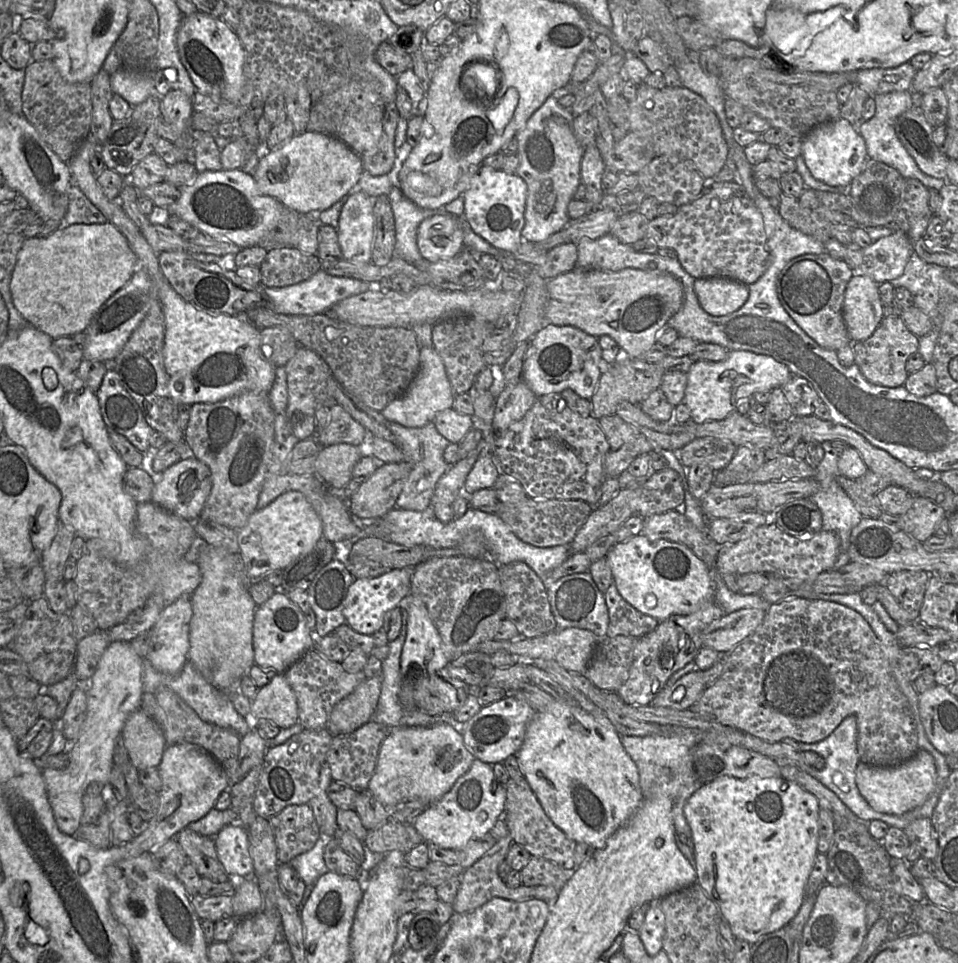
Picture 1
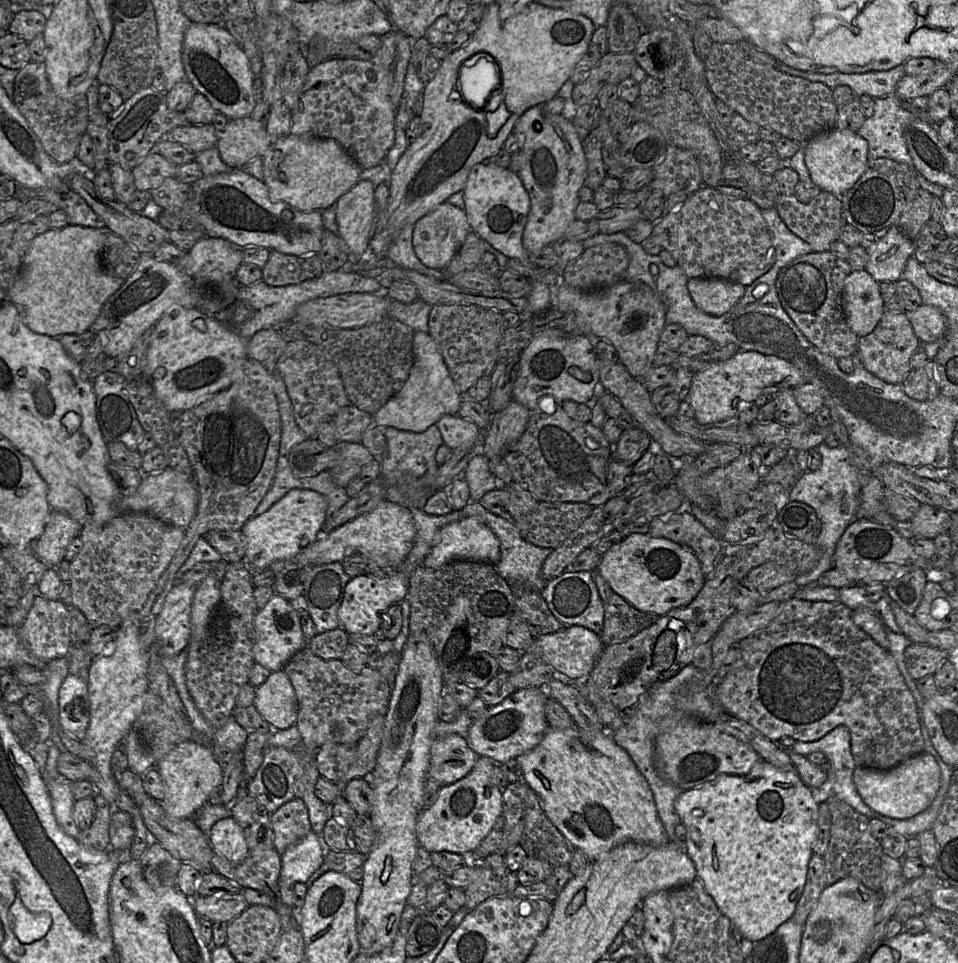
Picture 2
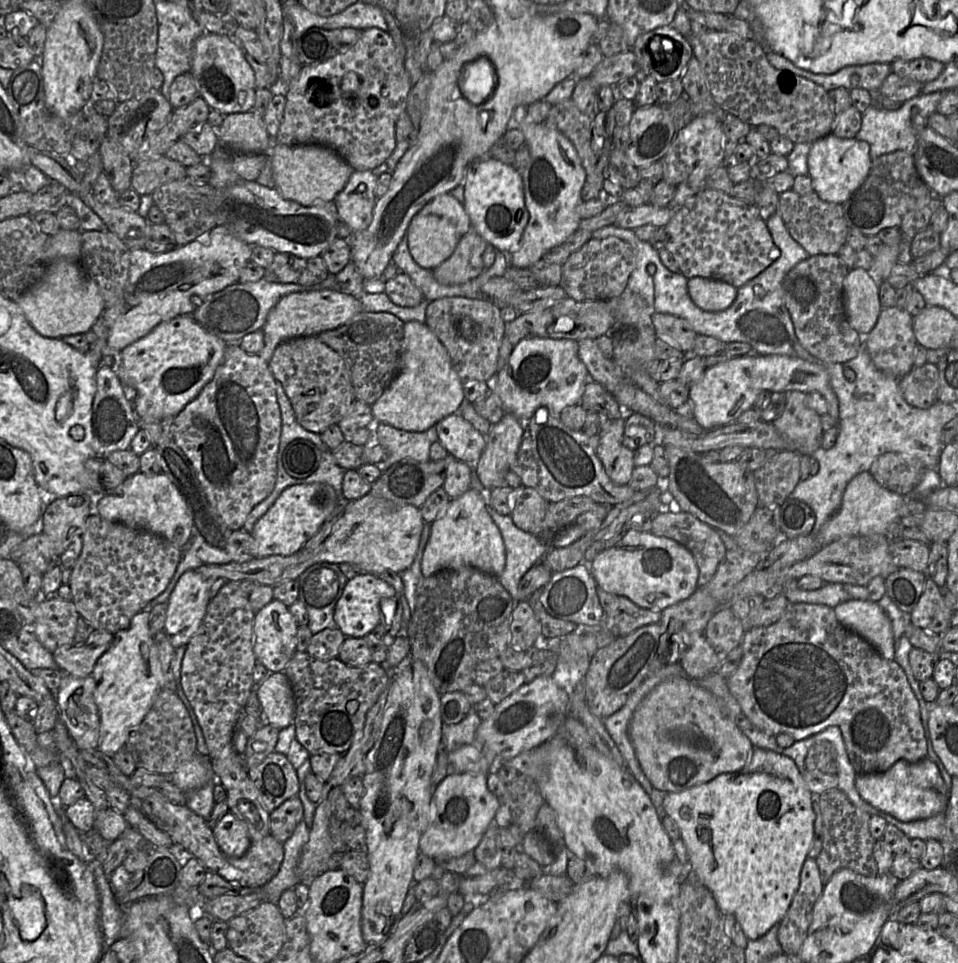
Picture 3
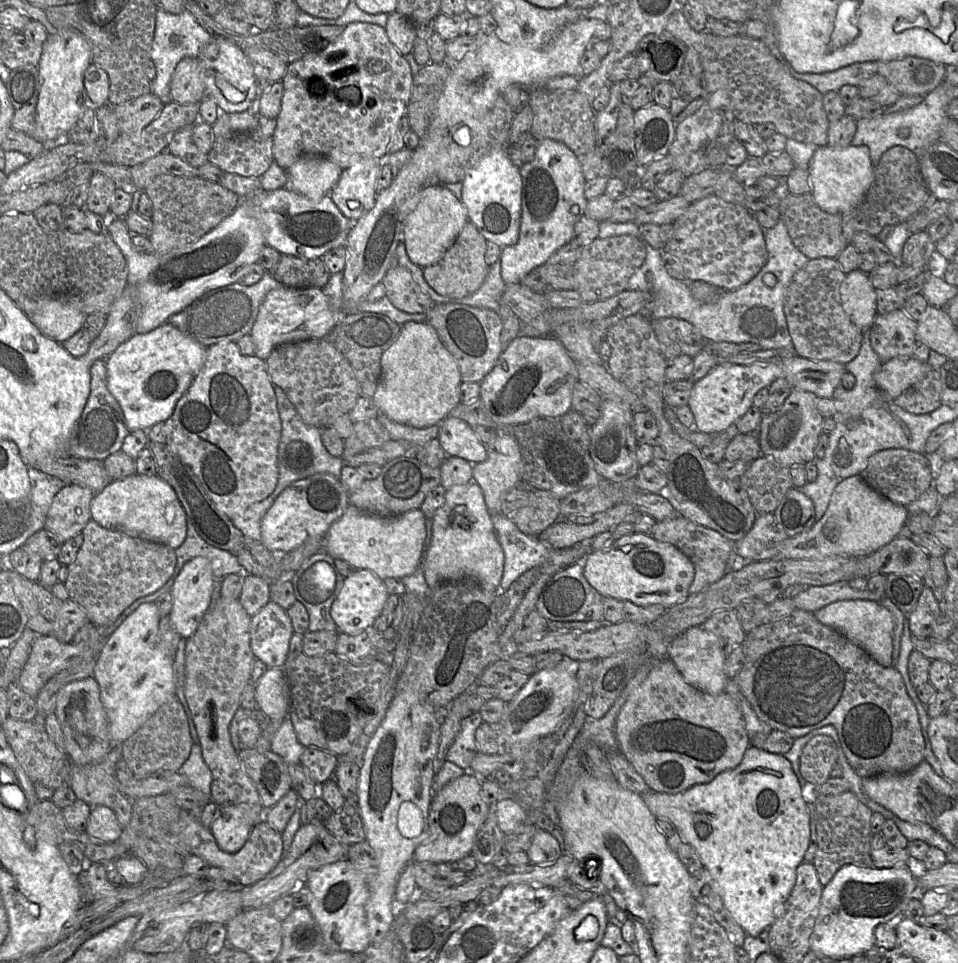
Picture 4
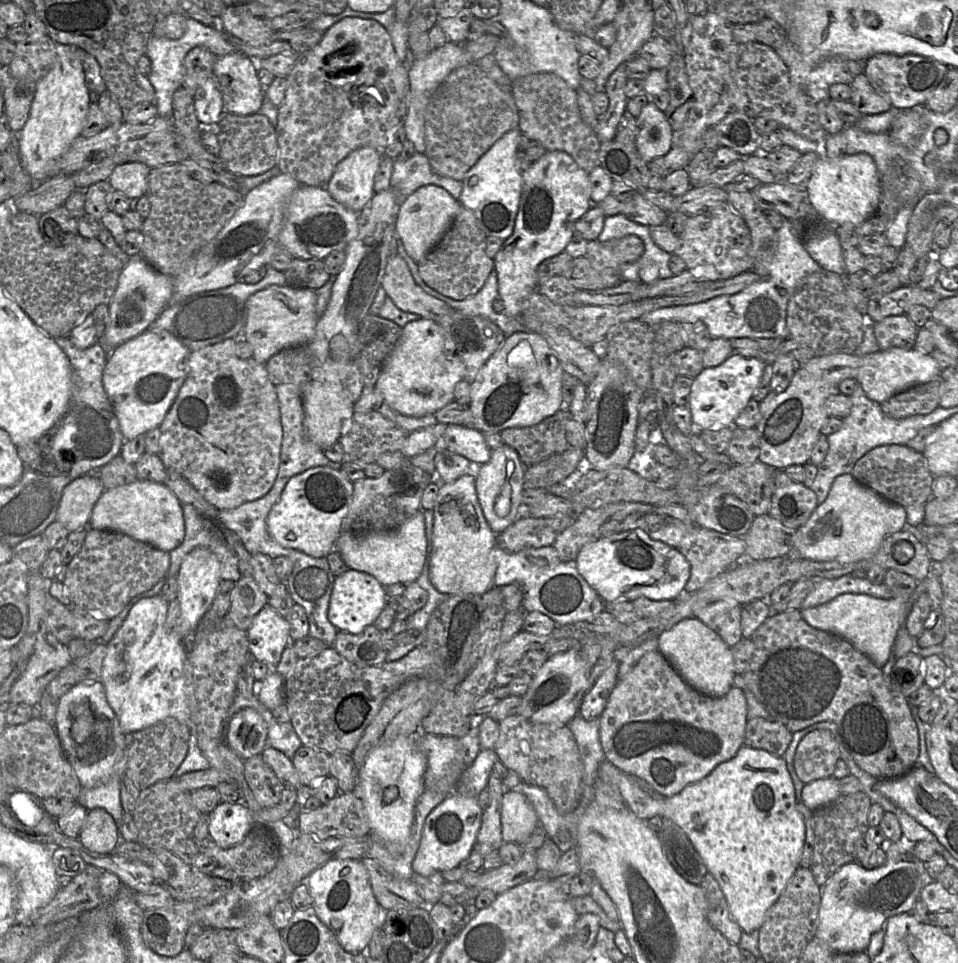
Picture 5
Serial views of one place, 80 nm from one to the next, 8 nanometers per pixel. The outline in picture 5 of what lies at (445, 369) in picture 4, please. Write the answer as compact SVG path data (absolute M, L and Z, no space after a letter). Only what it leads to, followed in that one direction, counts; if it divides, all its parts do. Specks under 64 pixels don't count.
M420 318L408 322L401 331L400 339L384 361L378 380L376 391L383 397L385 403L399 413L407 416L424 416L434 414L454 399L454 388L465 377L465 366L461 359L451 349L451 342L434 320Z

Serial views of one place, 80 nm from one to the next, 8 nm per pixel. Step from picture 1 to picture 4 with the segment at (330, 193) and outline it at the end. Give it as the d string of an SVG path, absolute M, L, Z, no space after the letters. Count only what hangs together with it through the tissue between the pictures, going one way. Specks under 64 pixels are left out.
M303 156L287 170L284 188L318 201L329 195L338 182L343 169L323 156Z

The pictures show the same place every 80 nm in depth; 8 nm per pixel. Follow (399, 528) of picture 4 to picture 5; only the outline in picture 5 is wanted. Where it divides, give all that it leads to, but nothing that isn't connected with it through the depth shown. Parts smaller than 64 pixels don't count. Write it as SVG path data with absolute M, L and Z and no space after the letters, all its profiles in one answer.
M420 509L393 531L372 530L355 533L344 530L339 535L334 550L339 553L349 568L371 574L385 586L416 581L424 565L426 544L424 512Z

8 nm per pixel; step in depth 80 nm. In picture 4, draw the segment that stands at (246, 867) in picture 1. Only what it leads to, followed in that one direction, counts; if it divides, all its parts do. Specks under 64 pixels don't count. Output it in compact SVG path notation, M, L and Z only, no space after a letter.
M226 804L221 806L210 829L222 851L236 853L245 845L254 826L242 807Z

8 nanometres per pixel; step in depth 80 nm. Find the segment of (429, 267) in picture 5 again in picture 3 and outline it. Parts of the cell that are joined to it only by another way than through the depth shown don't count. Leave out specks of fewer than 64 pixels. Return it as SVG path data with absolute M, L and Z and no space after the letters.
M471 227L458 242L451 256L432 270L442 285L464 284L484 270L483 254L488 243Z

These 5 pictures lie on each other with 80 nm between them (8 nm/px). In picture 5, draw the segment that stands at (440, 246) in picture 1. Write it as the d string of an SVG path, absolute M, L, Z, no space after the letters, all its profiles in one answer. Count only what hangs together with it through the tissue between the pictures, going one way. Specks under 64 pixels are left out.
M433 184L418 188L400 201L396 218L396 233L400 236L406 252L415 262L420 262L440 241L460 206L460 201L453 198L447 190Z

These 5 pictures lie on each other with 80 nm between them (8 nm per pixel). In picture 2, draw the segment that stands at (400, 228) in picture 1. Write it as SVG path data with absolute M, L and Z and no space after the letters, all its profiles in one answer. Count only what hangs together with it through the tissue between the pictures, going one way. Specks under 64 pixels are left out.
M410 224L398 233L387 250L387 256L400 267L415 270L439 280L446 280L443 270L425 266L415 254L412 244L413 229L414 225Z

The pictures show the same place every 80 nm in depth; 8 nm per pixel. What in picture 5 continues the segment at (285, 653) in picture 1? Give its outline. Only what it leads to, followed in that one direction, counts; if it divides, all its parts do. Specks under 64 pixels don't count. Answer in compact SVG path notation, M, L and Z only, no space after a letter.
M269 605L254 617L247 630L252 659L275 668L290 642L290 627L286 618Z

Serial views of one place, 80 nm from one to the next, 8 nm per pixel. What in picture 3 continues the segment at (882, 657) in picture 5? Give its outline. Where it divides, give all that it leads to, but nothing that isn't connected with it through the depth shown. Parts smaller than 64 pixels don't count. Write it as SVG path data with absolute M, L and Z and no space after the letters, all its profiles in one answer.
M851 599L833 609L843 626L866 639L884 659L895 660L891 621L877 602Z

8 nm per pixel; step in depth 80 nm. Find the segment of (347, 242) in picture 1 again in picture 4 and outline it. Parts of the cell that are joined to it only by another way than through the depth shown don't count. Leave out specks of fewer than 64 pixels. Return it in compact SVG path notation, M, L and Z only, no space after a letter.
M362 157L343 169L330 192L342 214L355 222L369 212L376 202L375 185L383 160Z

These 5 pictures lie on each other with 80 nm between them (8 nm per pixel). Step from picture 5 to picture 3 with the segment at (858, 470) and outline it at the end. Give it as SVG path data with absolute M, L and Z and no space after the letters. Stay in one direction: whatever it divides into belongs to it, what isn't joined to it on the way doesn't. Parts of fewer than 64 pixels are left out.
M888 452L875 459L868 472L882 487L907 497L921 481L925 468L906 454Z

